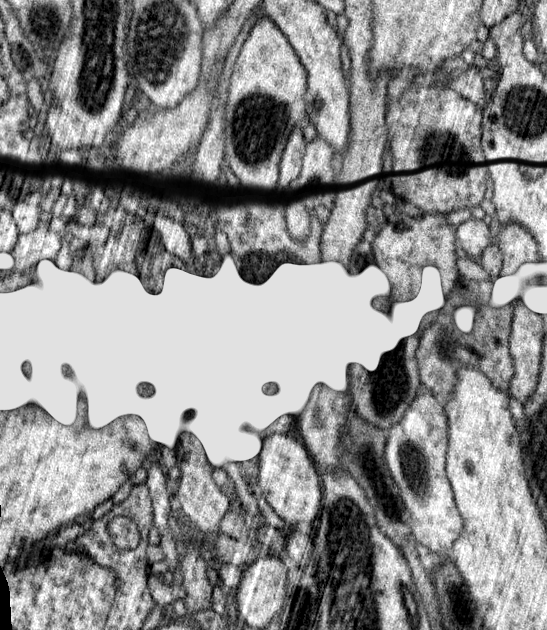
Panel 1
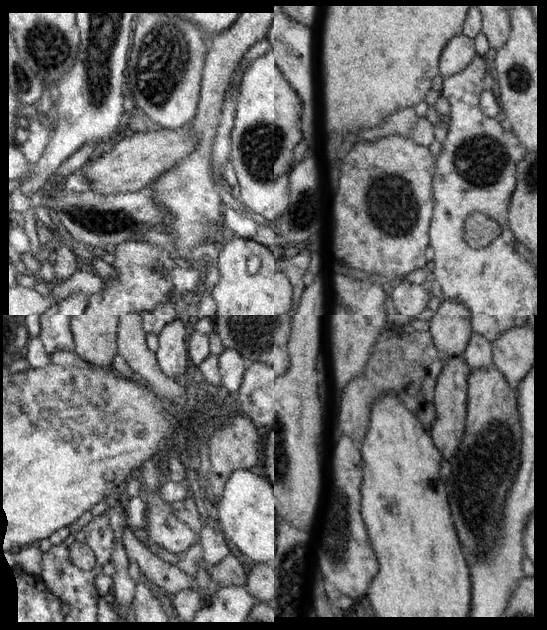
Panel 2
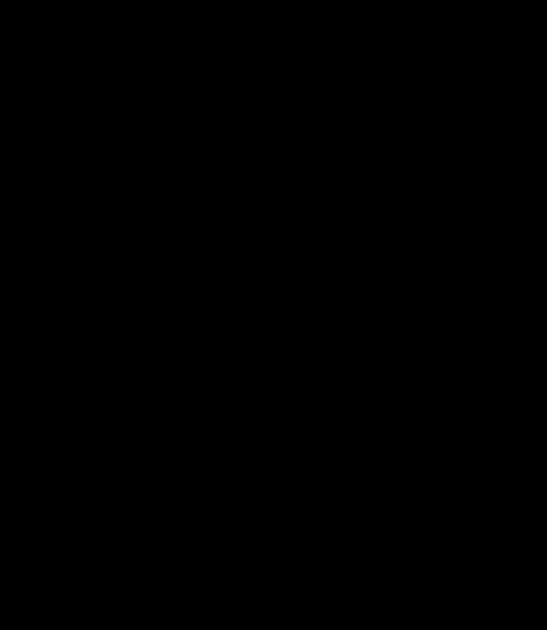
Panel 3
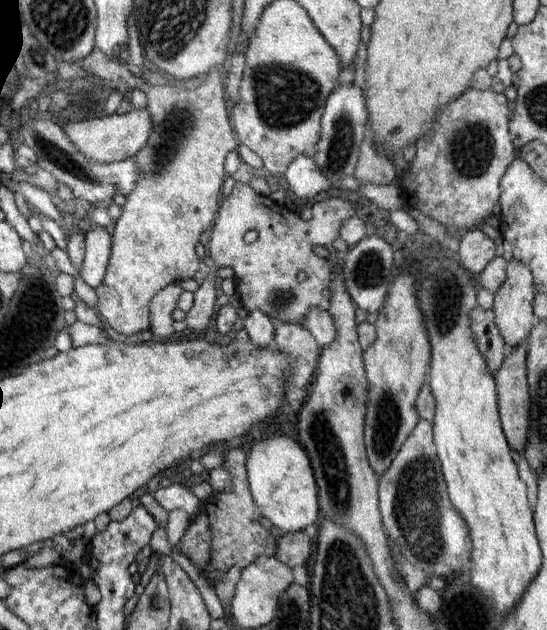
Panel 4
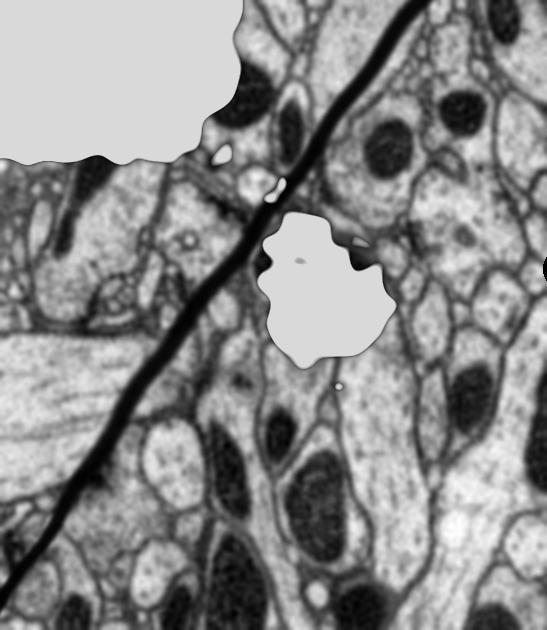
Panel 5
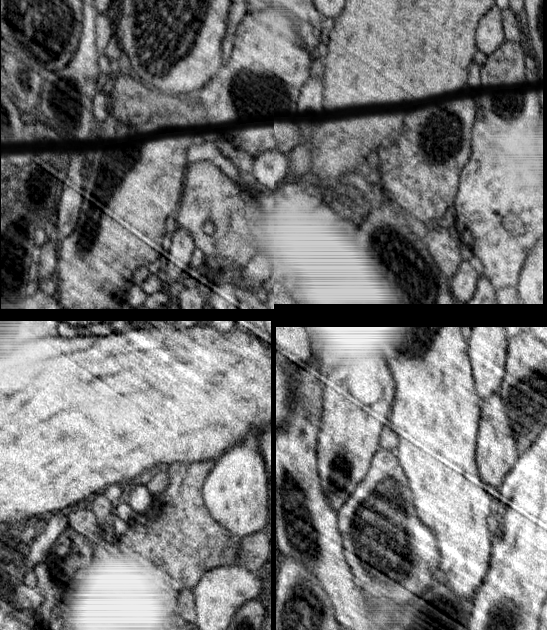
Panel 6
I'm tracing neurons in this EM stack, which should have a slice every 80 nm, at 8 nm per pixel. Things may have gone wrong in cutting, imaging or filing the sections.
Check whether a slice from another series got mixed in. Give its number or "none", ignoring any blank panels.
none

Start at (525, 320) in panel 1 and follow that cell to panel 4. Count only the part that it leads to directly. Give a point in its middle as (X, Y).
(513, 396)

